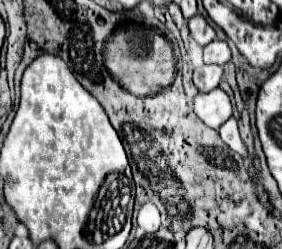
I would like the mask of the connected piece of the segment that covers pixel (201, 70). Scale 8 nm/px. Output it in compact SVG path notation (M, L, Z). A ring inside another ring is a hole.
M202 65L194 69L194 85L200 91L212 91L218 87L222 79L222 67L220 65Z

